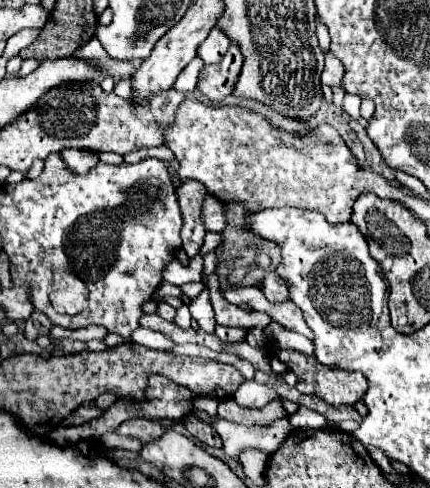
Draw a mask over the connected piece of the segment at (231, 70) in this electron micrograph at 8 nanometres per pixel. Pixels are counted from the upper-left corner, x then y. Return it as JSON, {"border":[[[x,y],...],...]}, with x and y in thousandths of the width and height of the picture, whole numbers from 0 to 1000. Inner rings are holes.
{"border":[[[540,86],[526,115],[512,127],[470,139],[460,180],[488,205],[516,205],[521,197],[544,189],[544,172],[558,156],[558,143],[563,143],[563,107],[558,94]]]}

